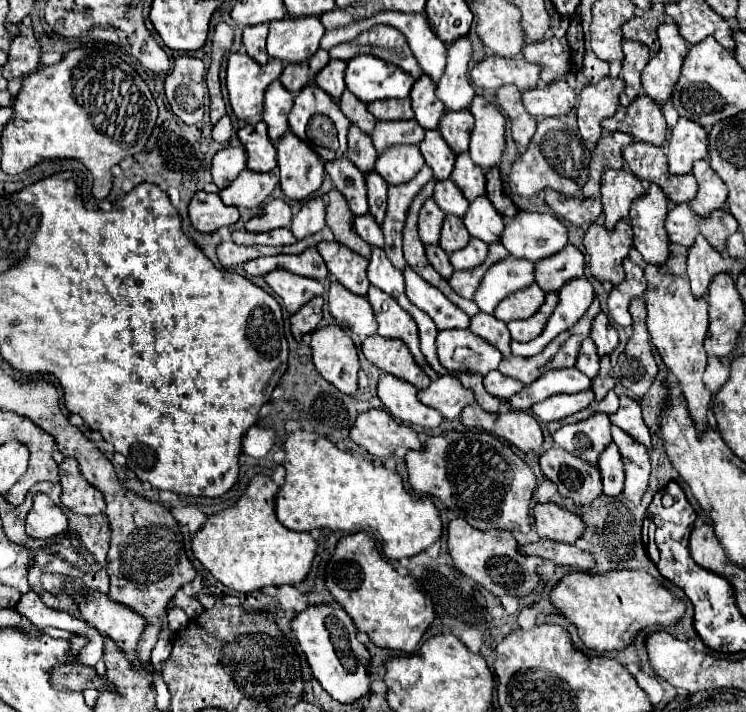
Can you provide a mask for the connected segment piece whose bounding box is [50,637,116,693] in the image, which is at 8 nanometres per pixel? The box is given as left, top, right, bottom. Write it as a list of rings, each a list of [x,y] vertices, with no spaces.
[[[72,637],[70,639],[70,661],[58,663],[50,669],[50,681],[56,689],[62,691],[84,691],[88,683],[94,685],[98,691],[116,691],[116,685],[110,683],[106,677],[98,675],[94,667],[84,665],[78,657],[82,647],[88,643],[86,637]]]

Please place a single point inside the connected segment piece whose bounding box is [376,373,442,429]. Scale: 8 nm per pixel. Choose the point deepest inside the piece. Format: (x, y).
(400, 397)

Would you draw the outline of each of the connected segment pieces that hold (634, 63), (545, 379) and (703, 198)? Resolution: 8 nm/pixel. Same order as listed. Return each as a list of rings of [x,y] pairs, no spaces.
[[[624,41],[624,61],[622,61],[622,73],[620,77],[626,83],[626,91],[622,93],[620,105],[630,107],[630,103],[642,95],[642,85],[640,85],[640,75],[642,69],[648,65],[652,51],[636,41]]]
[[[556,369],[540,375],[532,385],[526,385],[522,391],[514,393],[508,403],[514,409],[528,411],[534,403],[540,403],[558,393],[580,393],[590,389],[590,379],[584,377],[578,369]]]
[[[696,161],[694,165],[694,177],[698,181],[698,197],[692,199],[690,207],[700,217],[708,217],[712,211],[724,209],[726,205],[726,189],[720,177],[714,173],[714,169],[708,165],[708,161]]]

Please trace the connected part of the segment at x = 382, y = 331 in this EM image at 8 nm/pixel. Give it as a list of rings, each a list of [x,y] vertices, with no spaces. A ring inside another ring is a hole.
[[[370,285],[366,299],[370,301],[374,313],[376,313],[376,321],[378,321],[378,335],[384,335],[388,339],[402,339],[410,353],[414,355],[416,363],[428,373],[428,377],[432,381],[438,379],[438,375],[434,373],[434,369],[428,365],[428,361],[424,359],[424,355],[420,353],[420,341],[418,341],[418,329],[414,319],[384,291],[380,291],[378,287]]]

